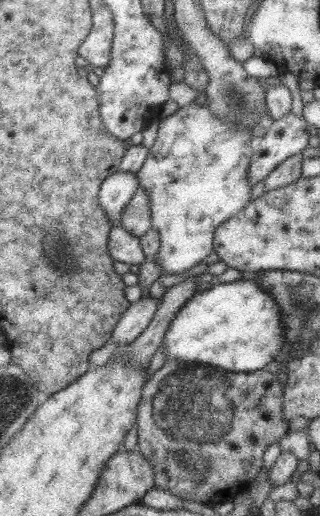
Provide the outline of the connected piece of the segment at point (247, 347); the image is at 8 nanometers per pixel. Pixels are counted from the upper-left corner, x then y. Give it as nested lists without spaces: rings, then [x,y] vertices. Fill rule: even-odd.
[[[240,278],[233,282],[228,283],[218,283],[213,282],[209,289],[206,289],[202,292],[194,293],[183,305],[180,310],[174,315],[174,318],[171,319],[170,324],[167,326],[162,345],[166,351],[166,359],[172,357],[176,361],[184,362],[197,362],[202,365],[212,364],[212,366],[218,366],[218,369],[231,370],[235,373],[249,373],[254,372],[260,369],[266,369],[268,366],[271,366],[279,354],[281,354],[282,349],[284,348],[284,338],[283,338],[283,328],[280,324],[280,314],[276,312],[278,310],[278,304],[272,302],[270,294],[262,292],[262,285],[259,285],[257,282],[252,282],[252,280],[246,280],[246,278]]]

